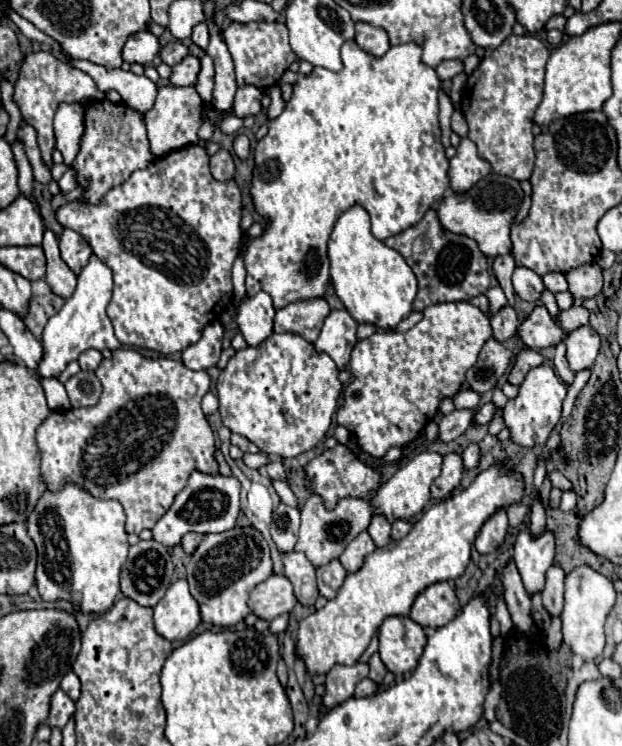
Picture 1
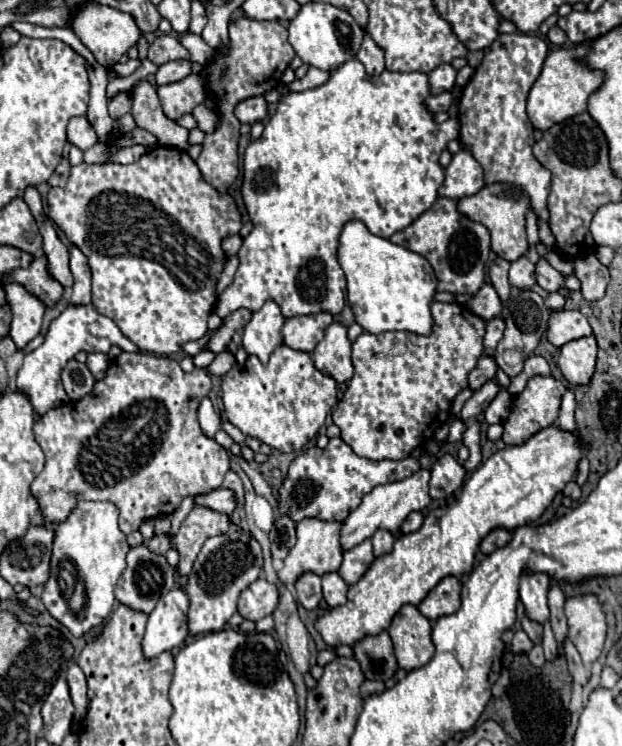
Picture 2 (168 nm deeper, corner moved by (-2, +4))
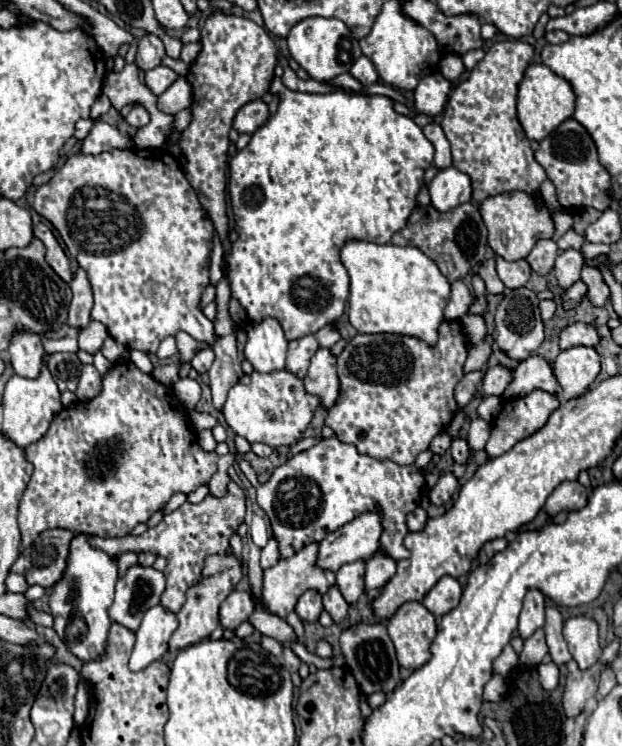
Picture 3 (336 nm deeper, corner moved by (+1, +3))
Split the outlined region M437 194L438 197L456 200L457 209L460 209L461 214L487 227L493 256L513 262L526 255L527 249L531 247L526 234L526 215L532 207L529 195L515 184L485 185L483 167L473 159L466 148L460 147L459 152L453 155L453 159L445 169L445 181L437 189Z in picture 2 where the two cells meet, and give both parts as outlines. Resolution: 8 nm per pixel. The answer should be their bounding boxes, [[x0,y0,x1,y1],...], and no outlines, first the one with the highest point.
[[437,147,484,201],[457,183,532,262]]

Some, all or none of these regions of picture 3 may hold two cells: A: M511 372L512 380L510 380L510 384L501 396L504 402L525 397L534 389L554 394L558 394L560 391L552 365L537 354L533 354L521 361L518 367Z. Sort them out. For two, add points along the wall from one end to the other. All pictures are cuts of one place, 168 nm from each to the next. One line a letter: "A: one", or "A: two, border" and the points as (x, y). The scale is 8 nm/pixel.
A: one

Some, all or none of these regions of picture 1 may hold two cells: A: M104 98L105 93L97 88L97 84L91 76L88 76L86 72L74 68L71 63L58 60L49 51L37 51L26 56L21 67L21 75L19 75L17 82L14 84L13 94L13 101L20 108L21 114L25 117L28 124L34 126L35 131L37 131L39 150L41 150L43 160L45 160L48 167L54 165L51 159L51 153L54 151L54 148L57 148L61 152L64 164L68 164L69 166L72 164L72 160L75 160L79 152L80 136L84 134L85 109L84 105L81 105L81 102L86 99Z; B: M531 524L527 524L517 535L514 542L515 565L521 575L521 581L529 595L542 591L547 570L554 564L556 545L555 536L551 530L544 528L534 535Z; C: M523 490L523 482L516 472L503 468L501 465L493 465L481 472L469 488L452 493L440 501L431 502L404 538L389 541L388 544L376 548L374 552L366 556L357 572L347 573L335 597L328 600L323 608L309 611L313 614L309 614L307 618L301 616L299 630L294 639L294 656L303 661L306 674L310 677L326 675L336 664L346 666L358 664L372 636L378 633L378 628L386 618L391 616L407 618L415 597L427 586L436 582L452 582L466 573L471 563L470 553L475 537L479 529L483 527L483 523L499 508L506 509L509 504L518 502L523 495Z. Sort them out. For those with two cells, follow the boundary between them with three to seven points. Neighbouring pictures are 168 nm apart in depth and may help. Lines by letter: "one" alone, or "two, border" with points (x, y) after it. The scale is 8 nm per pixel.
A: two, border (80, 103), (78, 101), (62, 102), (54, 111), (52, 127), (55, 147)
B: one
C: one

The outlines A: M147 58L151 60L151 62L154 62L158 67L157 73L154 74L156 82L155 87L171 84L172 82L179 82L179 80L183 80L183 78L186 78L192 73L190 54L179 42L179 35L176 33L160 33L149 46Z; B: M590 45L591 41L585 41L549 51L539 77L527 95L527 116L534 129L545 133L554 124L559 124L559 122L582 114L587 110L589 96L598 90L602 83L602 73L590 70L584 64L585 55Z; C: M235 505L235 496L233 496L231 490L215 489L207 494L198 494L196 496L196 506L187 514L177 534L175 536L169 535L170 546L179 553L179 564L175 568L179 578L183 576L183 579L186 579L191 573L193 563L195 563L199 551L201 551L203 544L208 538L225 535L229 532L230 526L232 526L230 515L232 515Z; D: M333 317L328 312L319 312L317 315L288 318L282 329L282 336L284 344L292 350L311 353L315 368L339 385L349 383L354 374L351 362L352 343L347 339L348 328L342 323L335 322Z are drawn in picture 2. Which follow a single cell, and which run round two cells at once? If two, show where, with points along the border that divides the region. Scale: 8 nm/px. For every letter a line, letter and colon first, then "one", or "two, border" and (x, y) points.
A: two, border (189, 60), (173, 59), (157, 66)
B: one
C: two, border (196, 506), (205, 505), (229, 515)
D: two, border (334, 321), (325, 329), (324, 335), (313, 348), (312, 353)

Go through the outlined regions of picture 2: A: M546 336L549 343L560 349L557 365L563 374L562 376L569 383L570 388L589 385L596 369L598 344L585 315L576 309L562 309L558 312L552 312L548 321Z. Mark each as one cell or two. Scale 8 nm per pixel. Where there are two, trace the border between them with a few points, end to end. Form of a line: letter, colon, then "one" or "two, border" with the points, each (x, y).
A: two, border (592, 335), (571, 339), (560, 349)

